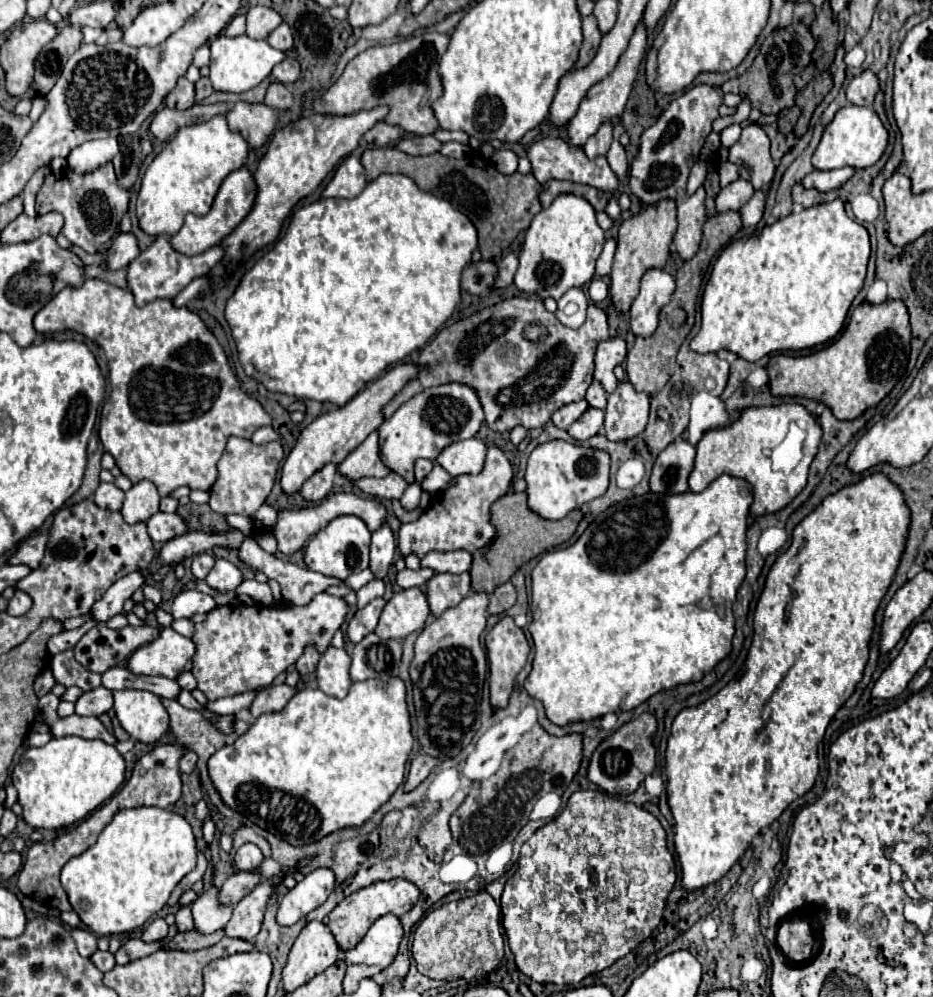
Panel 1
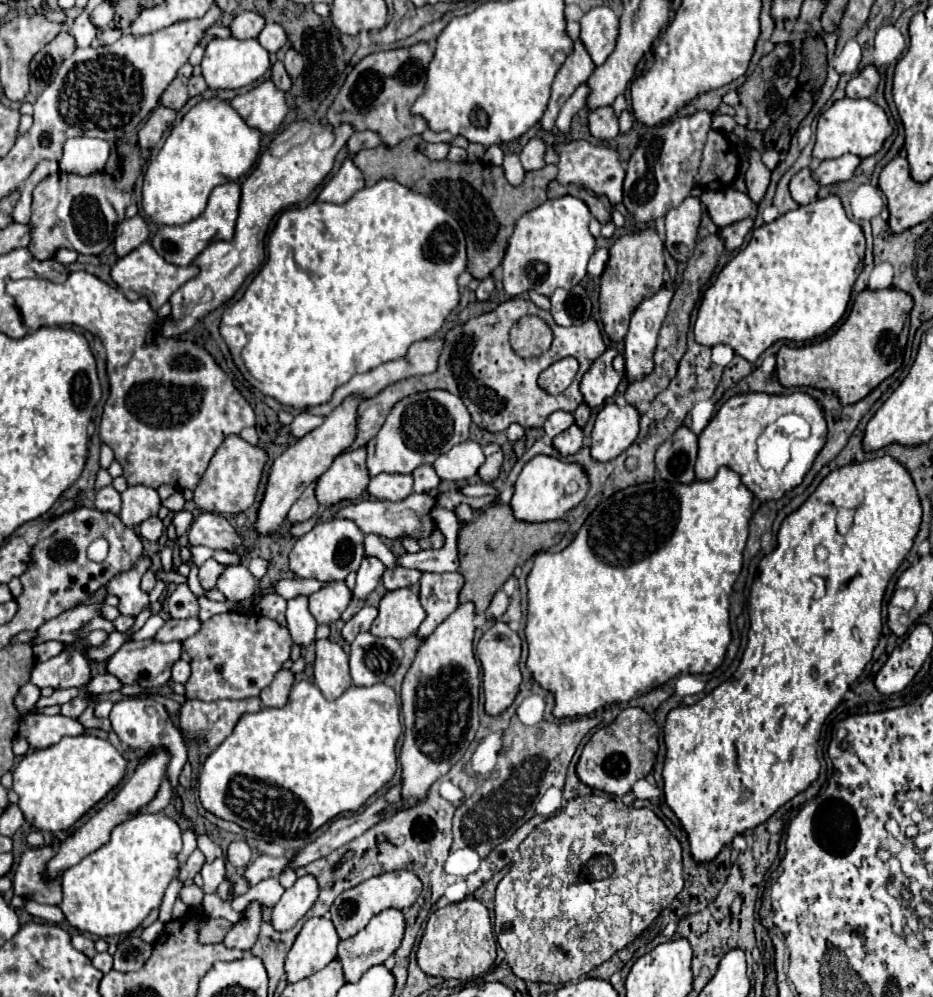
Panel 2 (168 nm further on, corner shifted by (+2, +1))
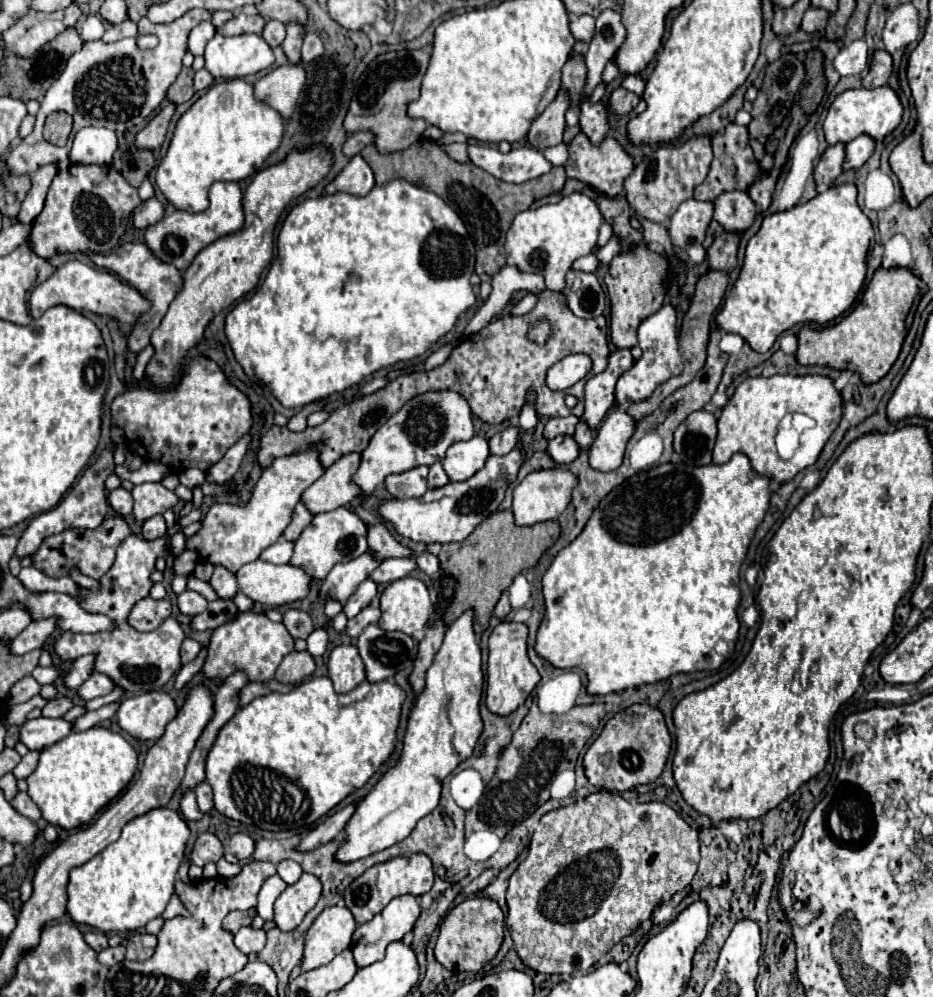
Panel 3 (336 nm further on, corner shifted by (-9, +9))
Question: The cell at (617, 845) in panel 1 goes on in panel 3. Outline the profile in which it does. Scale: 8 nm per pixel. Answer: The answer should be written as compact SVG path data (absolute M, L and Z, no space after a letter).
M595 792L583 800L577 800L573 804L567 804L563 808L551 810L541 818L541 828L533 834L531 846L527 852L527 858L517 866L513 876L509 878L509 888L507 888L507 930L515 942L515 950L519 958L523 960L525 966L529 966L535 972L543 974L587 974L589 968L603 958L619 940L629 936L641 922L645 922L651 912L661 904L671 900L671 896L679 890L683 890L695 876L699 864L699 838L697 830L691 828L671 806L665 802L627 802L615 792Z

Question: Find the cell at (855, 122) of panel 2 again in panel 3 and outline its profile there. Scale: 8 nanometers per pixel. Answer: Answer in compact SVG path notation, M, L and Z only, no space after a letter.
M879 86L873 90L867 90L867 88L845 90L843 94L839 94L833 100L833 104L829 106L827 118L823 122L823 132L825 132L827 144L851 142L859 134L869 134L873 140L881 140L899 126L901 116L903 116L901 108L903 106L901 106L899 96L889 86Z

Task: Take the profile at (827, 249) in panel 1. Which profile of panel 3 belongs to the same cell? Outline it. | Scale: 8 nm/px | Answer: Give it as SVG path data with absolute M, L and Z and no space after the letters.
M839 184L817 194L791 210L775 212L763 218L759 232L749 240L745 262L737 282L729 290L717 324L725 332L739 334L755 352L767 352L779 334L799 322L827 324L839 318L857 298L867 270L867 252L873 238L873 226L857 204L855 184Z

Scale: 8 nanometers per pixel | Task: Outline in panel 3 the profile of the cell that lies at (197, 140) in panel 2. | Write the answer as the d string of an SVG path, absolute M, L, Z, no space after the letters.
M243 78L211 86L177 122L155 182L177 210L207 210L207 192L213 182L239 182L261 170L265 158L283 140L283 118L277 110L257 100L253 86Z

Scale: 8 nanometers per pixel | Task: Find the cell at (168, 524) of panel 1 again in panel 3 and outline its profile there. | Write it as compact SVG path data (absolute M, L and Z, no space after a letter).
M153 516L153 518L149 518L149 520L143 522L143 538L145 540L157 540L165 532L167 532L167 528L165 528L163 516Z

